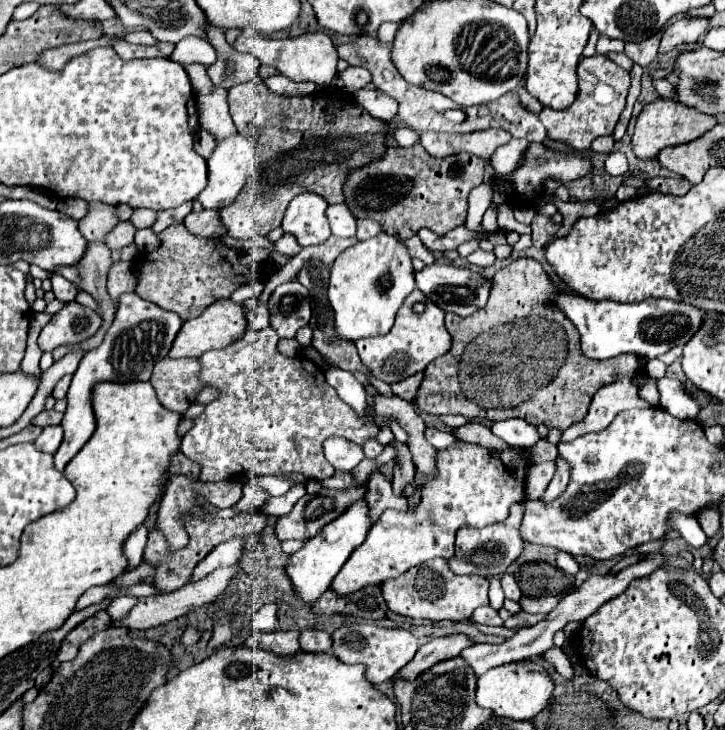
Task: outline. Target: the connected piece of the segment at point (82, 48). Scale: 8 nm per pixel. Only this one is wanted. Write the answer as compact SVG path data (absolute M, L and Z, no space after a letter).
M102 36L102 38L90 40L90 42L76 42L76 44L68 44L62 48L50 48L50 52L44 52L42 56L38 56L36 64L42 64L42 68L46 68L46 70L62 70L66 66L66 62L72 60L74 56L84 54L98 46L108 46L110 42L112 42L112 36Z

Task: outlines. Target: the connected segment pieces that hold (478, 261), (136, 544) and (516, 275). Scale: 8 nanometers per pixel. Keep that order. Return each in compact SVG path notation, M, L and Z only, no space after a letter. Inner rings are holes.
M476 250L468 256L468 262L476 264L476 266L490 266L494 260L496 260L496 254L494 252L484 252L484 250Z
M142 524L140 528L136 528L122 544L122 552L128 560L128 570L134 570L134 566L138 566L142 562L142 552L146 546L146 538L148 538L148 528Z
M516 258L492 278L492 292L482 310L466 318L446 314L446 330L452 336L452 348L442 358L430 362L424 370L424 380L414 398L418 410L432 416L462 414L492 422L524 418L530 424L544 422L548 428L564 430L586 416L590 400L598 388L612 384L616 378L638 378L642 374L642 362L634 354L616 356L610 360L590 360L582 356L578 346L578 330L574 324L562 312L546 304L548 294L554 290L556 288L548 280L540 262L532 258Z

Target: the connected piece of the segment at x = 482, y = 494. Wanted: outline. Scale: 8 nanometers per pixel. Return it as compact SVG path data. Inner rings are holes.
M458 440L446 450L438 450L436 454L436 468L438 474L420 486L420 504L416 510L386 510L382 516L376 520L376 524L370 528L364 544L356 548L356 552L346 560L342 566L342 572L334 578L332 590L336 590L340 596L346 596L358 588L364 588L368 584L382 584L388 578L396 578L404 574L408 568L418 566L430 558L450 558L454 554L454 536L456 530L462 526L472 526L472 528L484 528L488 524L496 524L506 520L506 514L510 512L510 506L516 504L518 500L526 498L526 470L528 470L528 460L524 456L524 448L514 448L506 446L502 450L492 450L482 446L482 444L472 444L472 442L462 442Z

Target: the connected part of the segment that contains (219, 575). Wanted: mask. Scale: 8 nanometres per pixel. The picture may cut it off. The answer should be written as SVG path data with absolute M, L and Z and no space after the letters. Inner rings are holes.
M238 564L234 566L226 566L226 568L218 568L216 572L212 572L210 576L198 580L198 582L190 582L186 586L182 586L180 590L174 590L174 592L168 592L168 594L154 594L154 596L146 596L146 598L138 598L138 604L130 610L130 614L116 622L116 626L124 626L124 628L138 628L138 630L146 630L146 628L152 628L152 626L158 626L158 624L166 624L174 618L180 618L204 604L210 604L214 602L230 584L230 580L234 578L234 574L238 572Z

